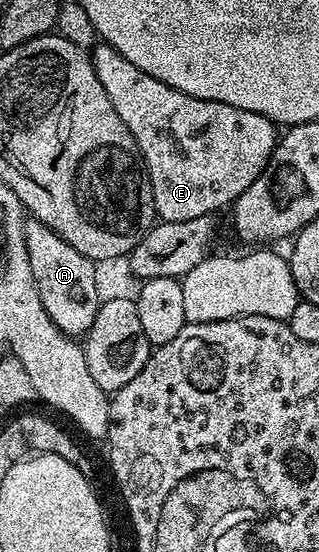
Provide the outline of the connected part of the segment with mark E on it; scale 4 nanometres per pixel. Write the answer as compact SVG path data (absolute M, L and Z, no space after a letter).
M105 44L93 47L90 54L116 108L116 116L128 124L128 132L142 153L142 164L150 177L155 215L163 222L196 220L196 216L217 215L229 207L264 172L278 145L280 130L275 123L256 112L232 108L216 100L188 96L152 76L140 72Z

